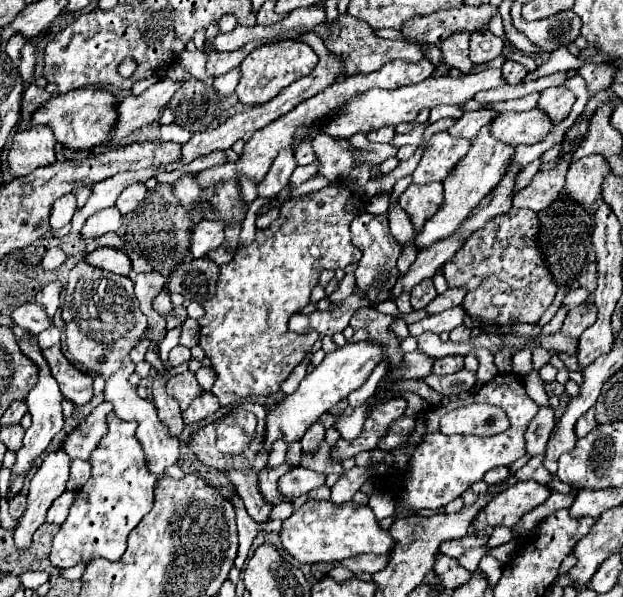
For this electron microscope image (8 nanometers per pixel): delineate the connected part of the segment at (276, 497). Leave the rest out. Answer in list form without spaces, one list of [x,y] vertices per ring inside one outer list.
[[[281,464],[281,466],[277,466],[277,468],[263,468],[263,470],[257,474],[257,478],[259,478],[259,492],[261,492],[261,496],[263,496],[263,500],[265,500],[267,504],[277,506],[277,504],[285,502],[285,496],[279,492],[277,482],[279,482],[279,478],[281,478],[283,474],[287,474],[291,468],[293,468],[293,466],[289,466],[289,464]]]

